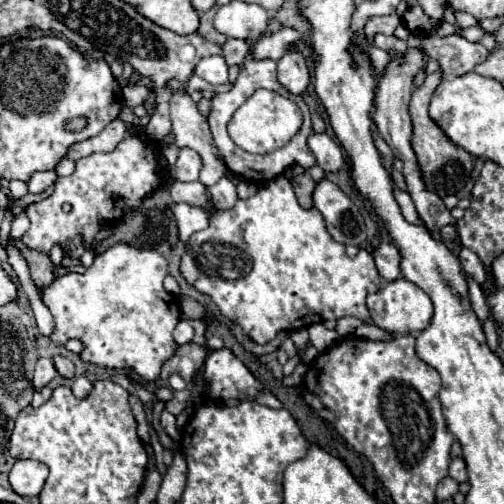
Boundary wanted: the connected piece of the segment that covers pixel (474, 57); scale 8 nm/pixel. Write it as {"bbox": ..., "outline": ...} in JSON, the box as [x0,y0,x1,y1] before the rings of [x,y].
{"bbox":[426,34,488,76],"outline":[[[458,34],[446,38],[426,38],[426,54],[440,62],[440,72],[444,76],[462,76],[472,72],[480,60],[488,58],[488,50],[482,44],[468,42]]]}

